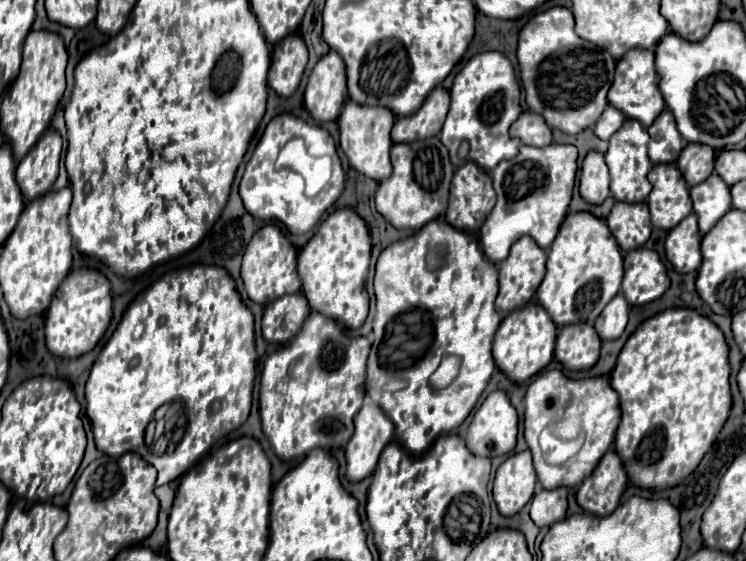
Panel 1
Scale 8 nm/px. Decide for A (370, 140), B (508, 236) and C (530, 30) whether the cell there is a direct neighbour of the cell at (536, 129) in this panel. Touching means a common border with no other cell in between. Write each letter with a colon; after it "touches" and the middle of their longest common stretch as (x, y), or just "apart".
A: apart
B: touches (536, 146)
C: touches (541, 116)

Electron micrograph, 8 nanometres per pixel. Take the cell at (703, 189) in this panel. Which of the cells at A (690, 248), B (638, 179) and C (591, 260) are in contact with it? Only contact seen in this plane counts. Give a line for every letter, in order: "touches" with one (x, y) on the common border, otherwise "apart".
A: touches (697, 223)
B: apart
C: apart

